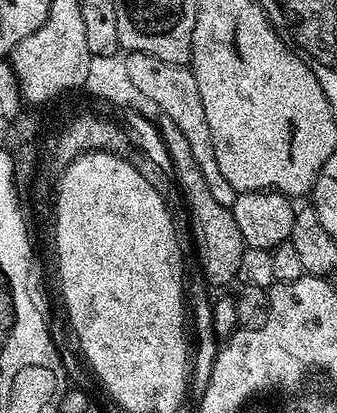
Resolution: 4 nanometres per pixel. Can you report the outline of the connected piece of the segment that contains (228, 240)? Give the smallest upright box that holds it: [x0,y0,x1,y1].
[172,150,246,286]

